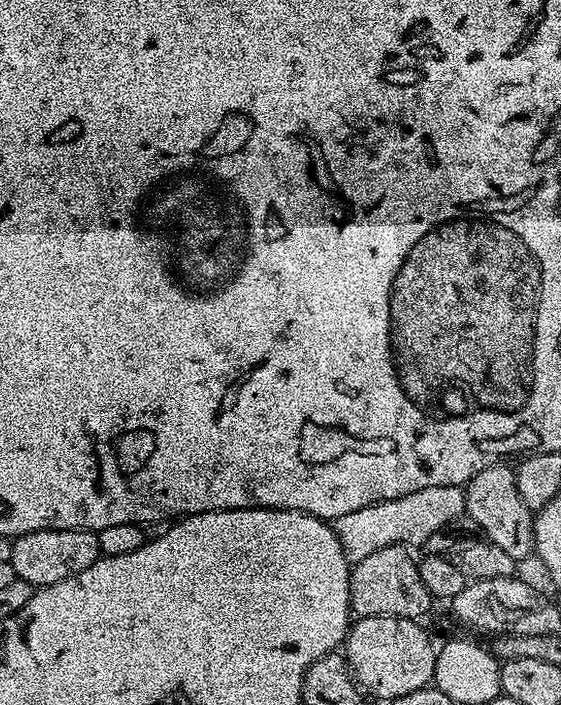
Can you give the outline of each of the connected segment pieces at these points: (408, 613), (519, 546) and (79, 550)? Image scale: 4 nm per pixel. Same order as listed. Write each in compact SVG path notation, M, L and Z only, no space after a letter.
M403 544L386 546L351 565L350 602L357 617L406 618L419 621L434 605L430 590L422 583L417 557L412 557Z
M507 463L485 464L482 470L478 470L478 474L474 474L474 478L470 478L467 484L463 485L464 510L470 518L474 518L474 522L478 522L478 526L482 526L485 540L506 550L510 558L524 562L528 555L533 555L536 542L532 529L534 512L526 506L526 502L522 502L522 494L518 494L515 471L504 464Z
M43 528L25 536L15 537L12 545L14 546L12 564L16 579L32 585L33 589L45 588L54 582L62 582L62 578L82 574L82 570L90 570L90 566L94 566L94 562L101 557L96 533L86 530Z

